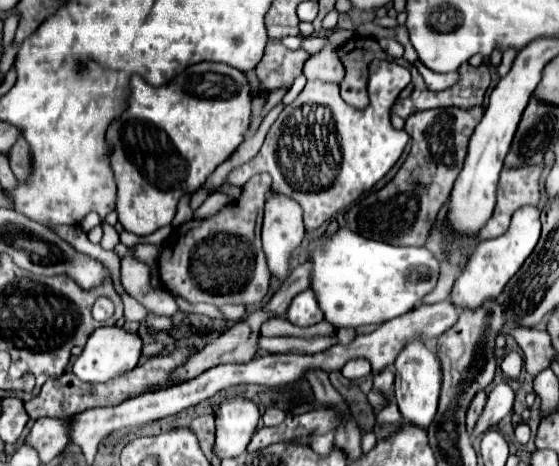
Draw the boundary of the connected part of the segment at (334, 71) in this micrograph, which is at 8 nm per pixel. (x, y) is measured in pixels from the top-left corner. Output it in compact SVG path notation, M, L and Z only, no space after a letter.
M327 43L321 51L311 55L303 67L307 79L321 79L331 83L341 83L343 79L343 63L339 61L339 45Z

